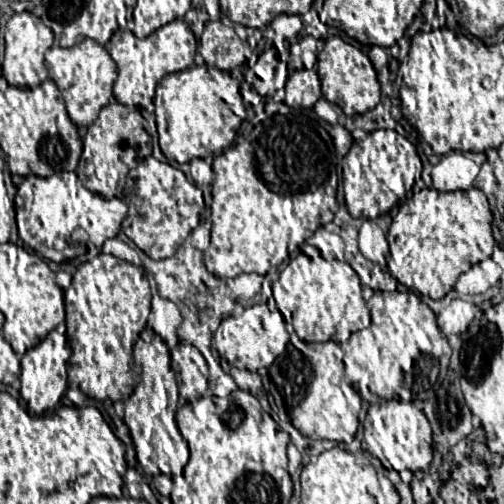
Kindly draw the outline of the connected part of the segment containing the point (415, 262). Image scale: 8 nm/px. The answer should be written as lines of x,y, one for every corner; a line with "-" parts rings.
423,189
409,197
393,217
387,233
390,251
388,270
411,291
429,295
431,299
441,299
453,289
457,277
471,267
471,253
477,253
475,249
479,249
475,261
493,253
495,239
491,221
489,202
480,189
453,193

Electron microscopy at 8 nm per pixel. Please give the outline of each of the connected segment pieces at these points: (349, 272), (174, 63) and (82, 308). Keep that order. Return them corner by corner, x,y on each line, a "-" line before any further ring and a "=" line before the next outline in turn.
305,245
305,249
301,249
301,253
289,261
289,265
281,271
281,285
287,293
293,293
297,297
297,309
293,313
293,329
299,335
299,339
305,341
335,341
335,343
343,343
349,339
349,335
353,331
365,329
371,323
369,317
369,309
363,295
361,295
361,281
359,276
345,261
325,261
319,251
315,249
307,249
309,245
=
175,19
159,27
145,39
135,39
135,35
129,29
123,29
117,33
117,37
109,41
107,51
119,69
119,77
113,87
114,98
127,107
149,109
153,105
155,87
163,79
163,75
183,71
195,65
193,57
197,53
197,39
189,25
185,23
185,19
=
105,253
85,261
65,291
65,311
71,345
69,383
97,401
129,399
135,381
131,377
131,353
123,345
133,345
151,311
151,287
143,269

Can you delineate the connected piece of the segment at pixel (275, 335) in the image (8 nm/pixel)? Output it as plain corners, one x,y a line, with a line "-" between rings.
273,296
266,303
256,303
258,311
244,311
250,307
244,308
239,303
233,305
233,313
227,317
224,316
223,321
219,323
219,329
213,331
215,335
211,335
213,341
213,345
211,341
211,352
219,360
220,366
225,373
230,375
231,367
241,367
238,369
258,373
258,371
267,369
275,361
277,355
285,353
285,347
289,343
289,333
285,331
283,315
277,306
276,309
272,308
272,300
274,300

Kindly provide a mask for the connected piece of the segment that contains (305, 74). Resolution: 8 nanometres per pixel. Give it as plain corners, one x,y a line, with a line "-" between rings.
315,69
298,70
289,75
285,84
284,102
291,109
301,109
301,107
313,107
317,99
321,97
321,87
319,87
319,75

